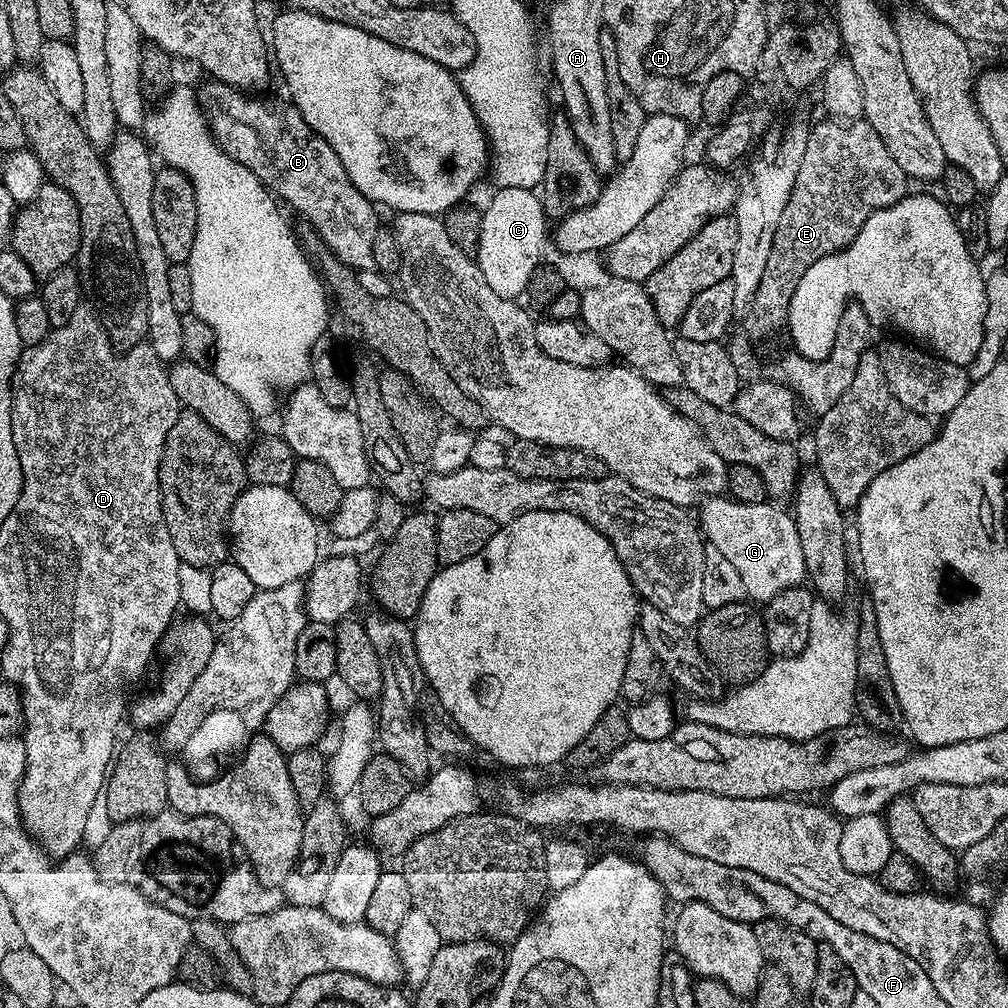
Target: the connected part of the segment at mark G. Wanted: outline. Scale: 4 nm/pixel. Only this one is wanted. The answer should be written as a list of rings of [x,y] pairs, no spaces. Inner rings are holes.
[[[725,495],[707,497],[699,505],[698,527],[707,543],[718,546],[734,570],[742,574],[749,601],[767,602],[788,588],[803,585],[806,580],[802,542],[798,542],[798,526],[791,511],[779,512],[775,503],[743,504]]]

